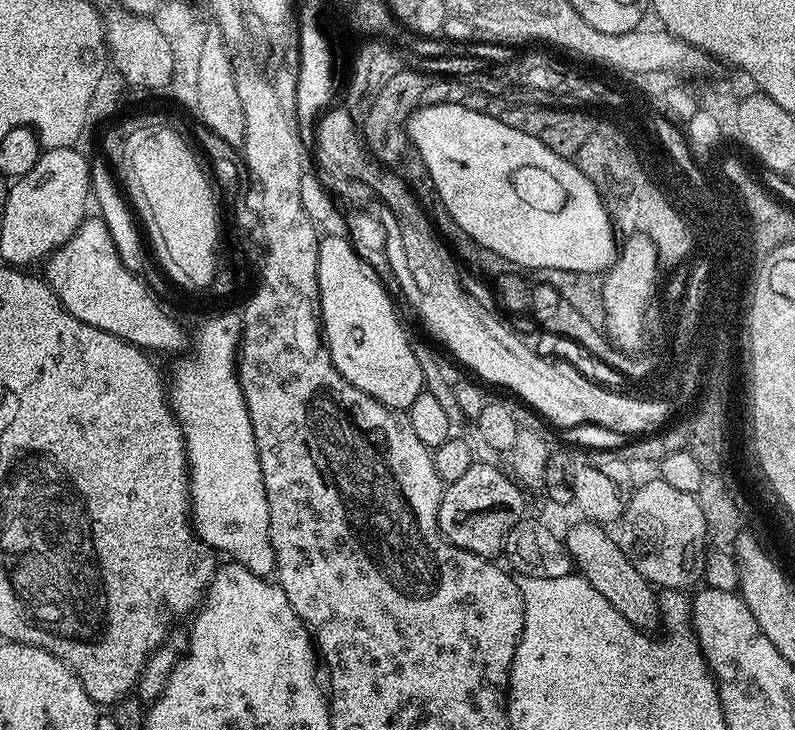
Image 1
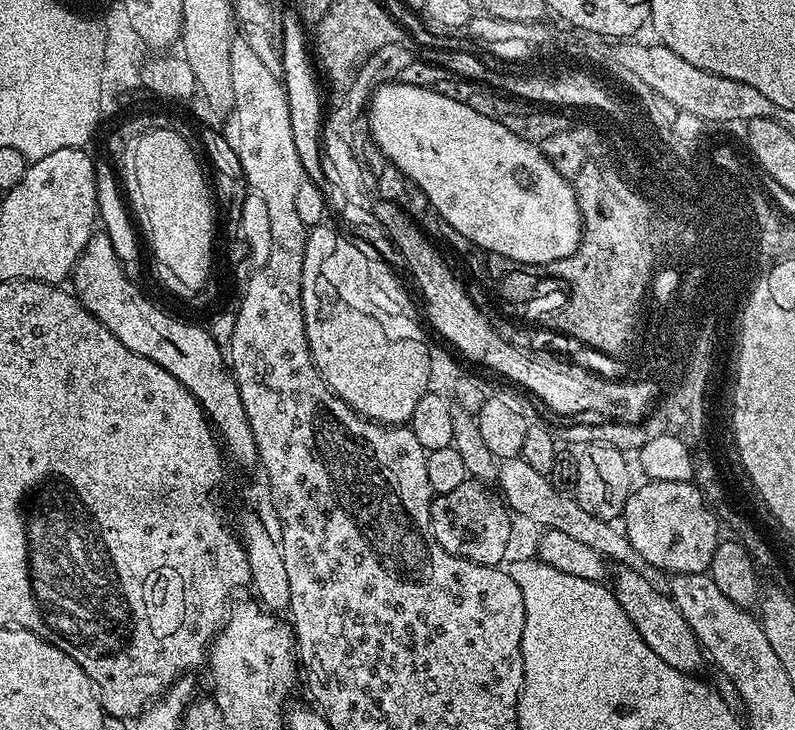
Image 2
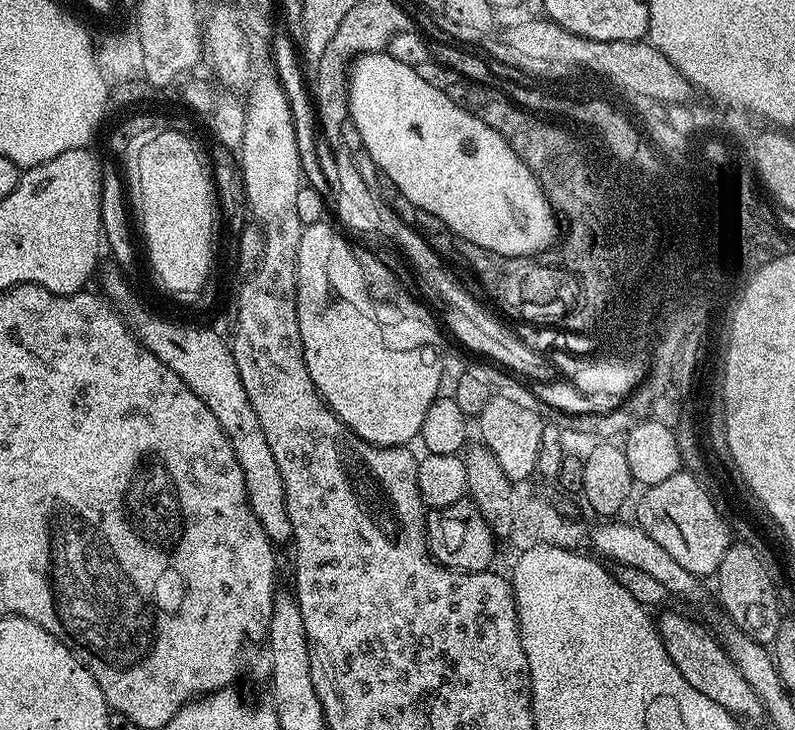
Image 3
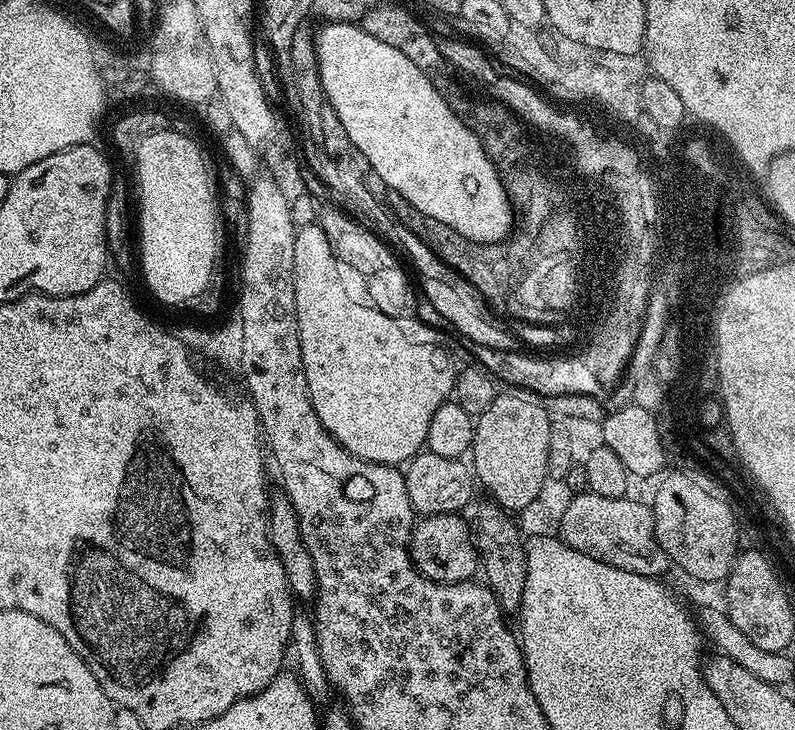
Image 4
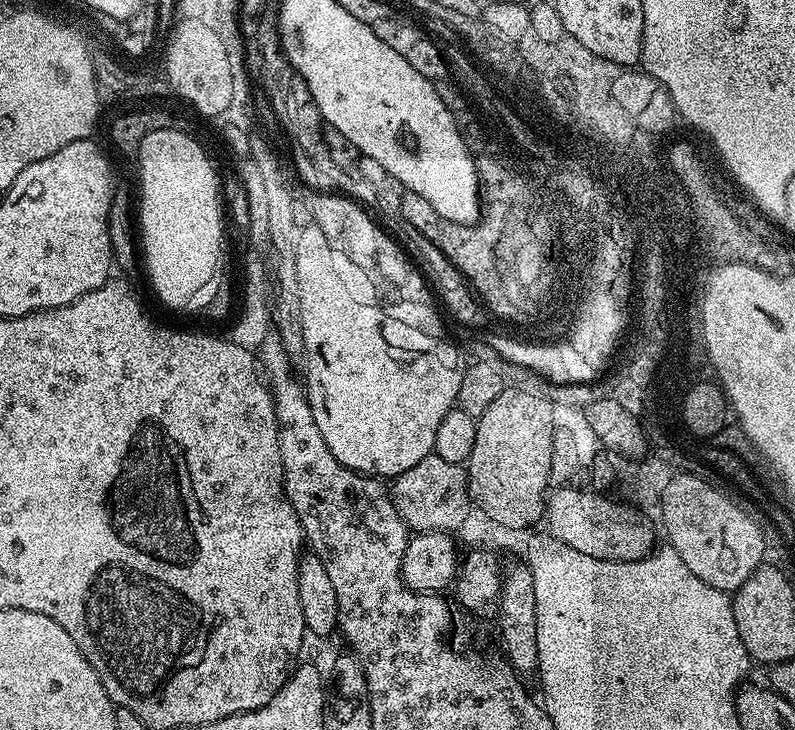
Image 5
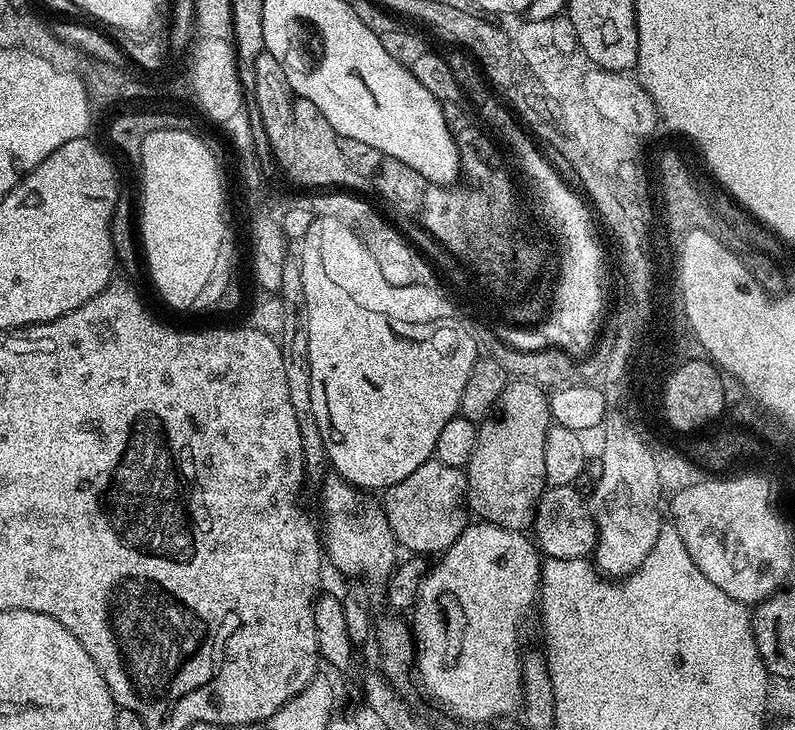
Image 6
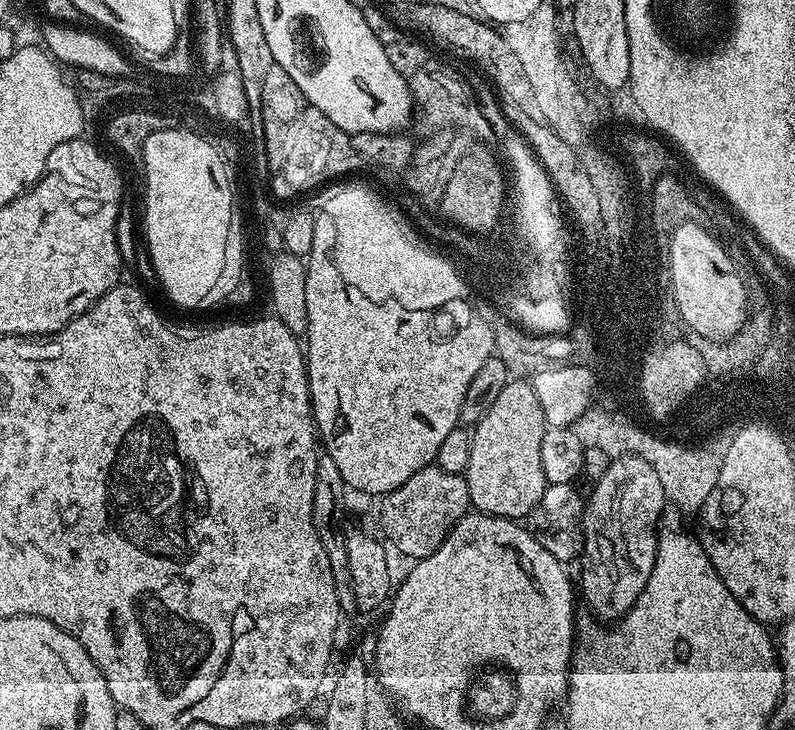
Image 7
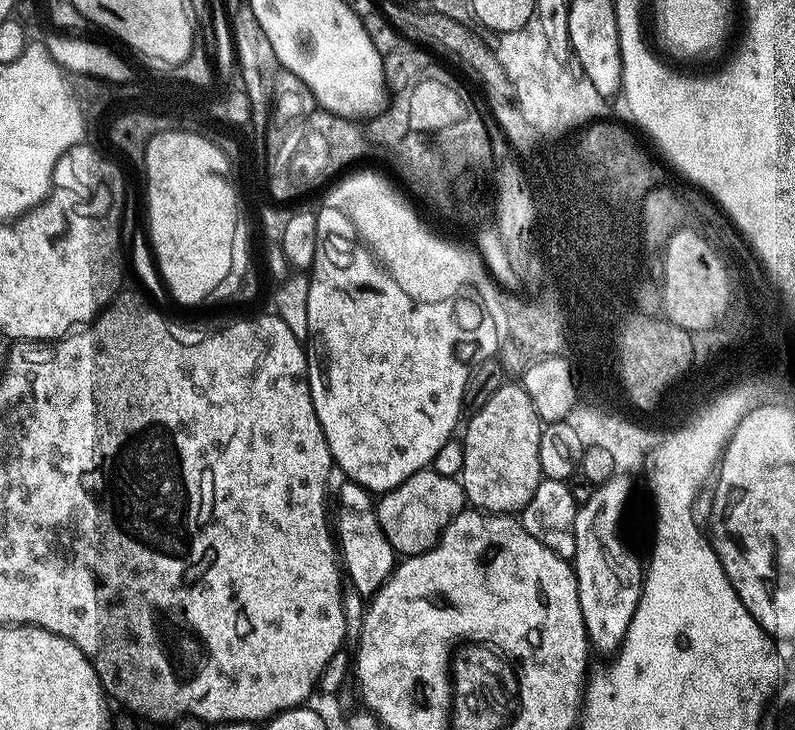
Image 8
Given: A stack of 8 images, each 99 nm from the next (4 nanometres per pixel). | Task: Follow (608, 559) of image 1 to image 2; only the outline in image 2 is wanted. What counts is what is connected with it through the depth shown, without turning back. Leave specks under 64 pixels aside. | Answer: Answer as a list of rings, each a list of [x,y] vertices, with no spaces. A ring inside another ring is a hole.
[[[624,566],[619,569],[616,576],[614,591],[620,609],[626,610],[630,622],[634,622],[634,628],[650,650],[666,662],[666,666],[674,666],[674,670],[689,674],[699,673],[699,668],[706,664],[706,653],[698,642],[694,630],[690,630],[690,622],[682,618],[682,610],[673,602],[667,591],[659,592],[646,577],[640,572],[635,572],[632,566]]]

